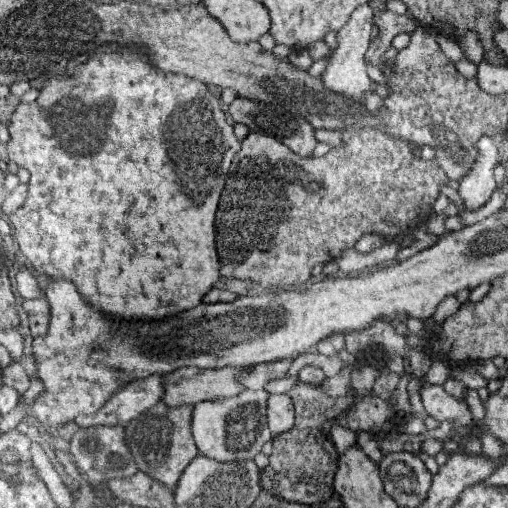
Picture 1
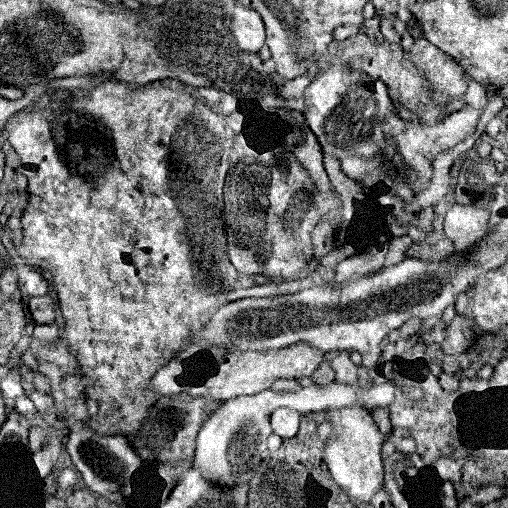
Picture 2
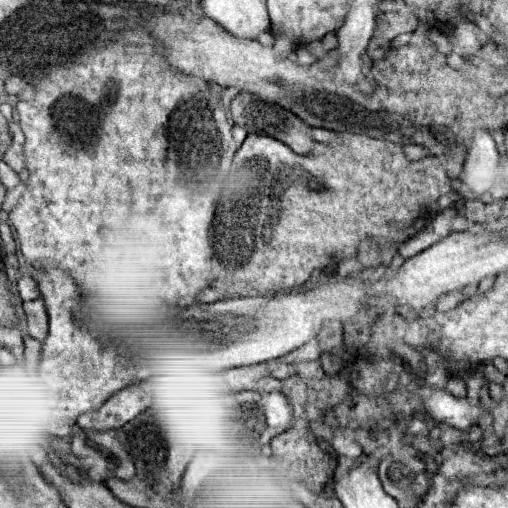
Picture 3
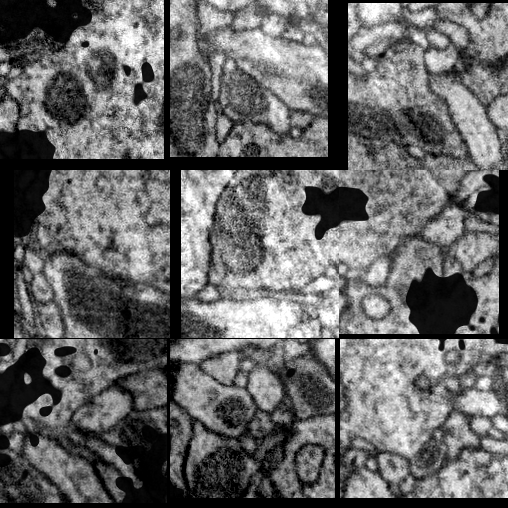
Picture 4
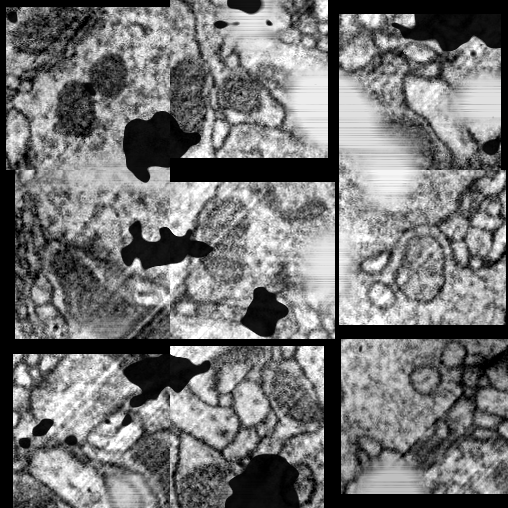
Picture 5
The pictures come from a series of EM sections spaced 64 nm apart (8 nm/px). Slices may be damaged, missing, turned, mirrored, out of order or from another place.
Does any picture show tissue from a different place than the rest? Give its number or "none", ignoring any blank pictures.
none

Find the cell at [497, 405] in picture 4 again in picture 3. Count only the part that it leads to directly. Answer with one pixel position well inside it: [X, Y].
[460, 414]

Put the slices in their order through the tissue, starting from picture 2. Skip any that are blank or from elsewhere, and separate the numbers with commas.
2, 1, 3, 4, 5

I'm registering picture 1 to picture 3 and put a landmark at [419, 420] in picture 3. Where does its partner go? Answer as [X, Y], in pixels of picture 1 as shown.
[419, 420]

